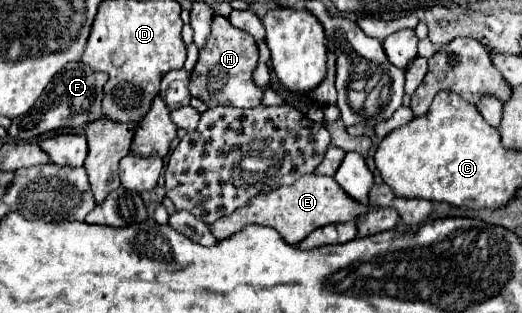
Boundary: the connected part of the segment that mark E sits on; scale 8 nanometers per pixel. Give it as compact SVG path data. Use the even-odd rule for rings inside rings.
M305 174L291 186L281 186L277 190L255 196L247 206L235 210L231 216L217 220L211 226L211 232L217 240L225 240L237 234L247 224L263 224L275 228L287 244L299 244L307 234L311 234L319 226L325 226L329 222L349 222L357 216L363 216L367 210L369 206L363 206L361 202L347 196L347 192L333 178Z

